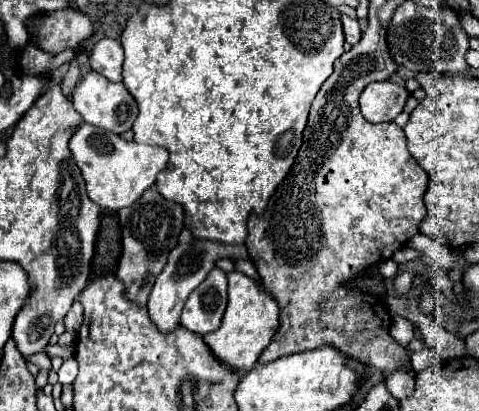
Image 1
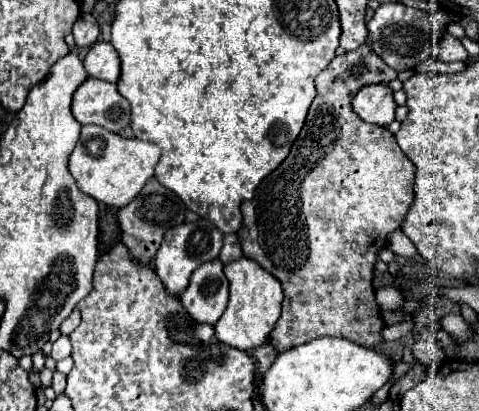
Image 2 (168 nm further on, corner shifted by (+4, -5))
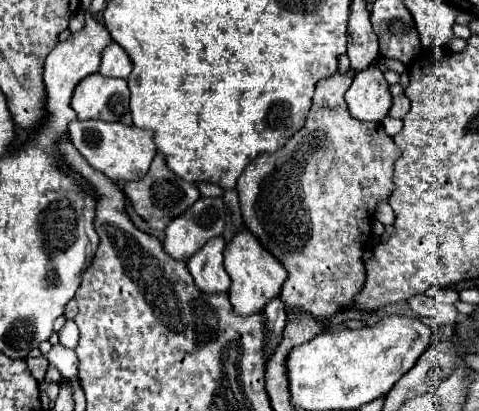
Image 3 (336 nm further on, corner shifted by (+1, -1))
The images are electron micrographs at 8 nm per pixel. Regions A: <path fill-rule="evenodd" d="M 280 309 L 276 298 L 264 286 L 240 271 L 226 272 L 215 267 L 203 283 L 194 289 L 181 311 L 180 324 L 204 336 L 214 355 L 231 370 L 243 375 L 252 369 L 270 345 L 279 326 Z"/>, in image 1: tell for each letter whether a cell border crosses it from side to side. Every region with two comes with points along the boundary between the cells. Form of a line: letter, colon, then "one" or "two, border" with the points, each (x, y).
A: two, border (227, 274), (227, 302), (220, 324), (202, 335)

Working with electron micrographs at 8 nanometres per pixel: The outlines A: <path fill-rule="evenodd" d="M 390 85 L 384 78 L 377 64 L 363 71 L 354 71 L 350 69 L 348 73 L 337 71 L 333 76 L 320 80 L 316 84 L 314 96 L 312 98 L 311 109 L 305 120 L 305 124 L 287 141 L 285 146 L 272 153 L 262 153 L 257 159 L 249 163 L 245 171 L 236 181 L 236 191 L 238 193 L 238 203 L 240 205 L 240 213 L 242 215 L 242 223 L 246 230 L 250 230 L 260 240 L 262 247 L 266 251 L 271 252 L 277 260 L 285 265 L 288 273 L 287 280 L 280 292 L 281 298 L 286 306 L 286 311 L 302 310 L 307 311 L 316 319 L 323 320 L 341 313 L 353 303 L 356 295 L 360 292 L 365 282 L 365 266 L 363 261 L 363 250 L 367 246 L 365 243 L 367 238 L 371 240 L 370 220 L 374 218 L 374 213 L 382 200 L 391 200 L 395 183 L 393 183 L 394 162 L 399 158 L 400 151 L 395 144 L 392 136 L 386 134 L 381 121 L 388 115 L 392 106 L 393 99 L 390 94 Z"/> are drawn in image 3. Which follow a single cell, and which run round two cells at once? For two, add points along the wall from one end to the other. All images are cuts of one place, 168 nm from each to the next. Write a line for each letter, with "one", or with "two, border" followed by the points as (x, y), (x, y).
A: two, border (357, 71), (344, 92), (343, 98), (346, 108), (358, 119), (380, 123)

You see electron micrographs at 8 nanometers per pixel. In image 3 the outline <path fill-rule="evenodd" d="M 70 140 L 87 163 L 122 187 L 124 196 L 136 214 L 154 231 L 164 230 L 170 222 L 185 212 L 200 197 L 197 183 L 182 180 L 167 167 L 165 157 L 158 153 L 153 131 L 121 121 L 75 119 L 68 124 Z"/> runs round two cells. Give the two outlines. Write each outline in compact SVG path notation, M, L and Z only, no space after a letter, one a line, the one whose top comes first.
M75 119L68 124L70 140L87 163L98 172L113 180L114 184L123 187L125 183L143 178L149 171L153 157L158 153L153 131L135 125L123 124L121 121L104 122L104 120Z
M157 153L150 164L147 174L137 181L125 183L124 196L131 203L136 214L142 217L154 231L164 230L170 222L185 212L200 197L197 183L182 180L167 167L165 157Z

